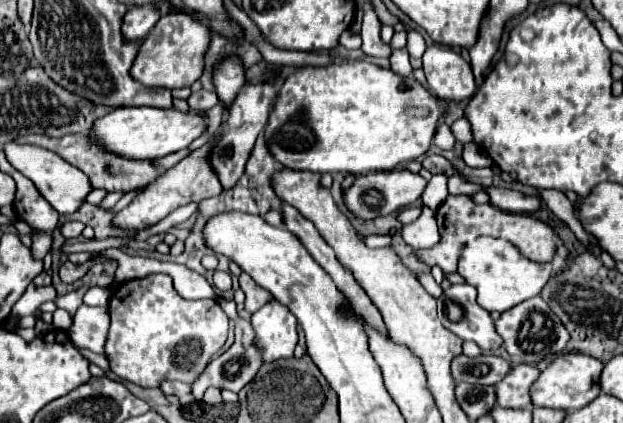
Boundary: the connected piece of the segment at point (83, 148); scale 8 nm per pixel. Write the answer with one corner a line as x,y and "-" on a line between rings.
78,133
78,135
64,135
60,139
52,139
52,137
44,137
44,135
24,135
18,137
16,143
24,143
24,145
38,145
44,147
48,151
54,151
56,155
60,155
64,161
72,163
74,167
78,167
82,173
88,175
90,183
94,189
106,189
106,191
130,191
136,187
146,187
148,183
152,183
158,177
158,171
152,167
150,161
128,161
110,153
100,151
92,141
88,141
90,137
86,133

